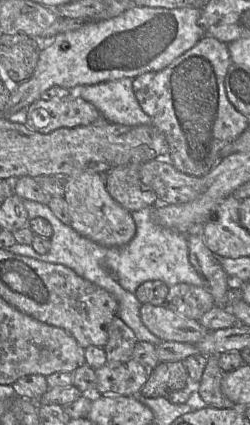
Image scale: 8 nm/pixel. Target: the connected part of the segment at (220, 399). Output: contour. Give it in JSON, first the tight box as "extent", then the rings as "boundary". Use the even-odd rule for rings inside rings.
{"extent":[197,355,234,408],"boundary":[[[219,355],[207,356],[207,364],[201,381],[197,385],[198,394],[206,406],[215,408],[232,408],[234,404],[228,400],[221,388],[224,372],[219,366]]]}

